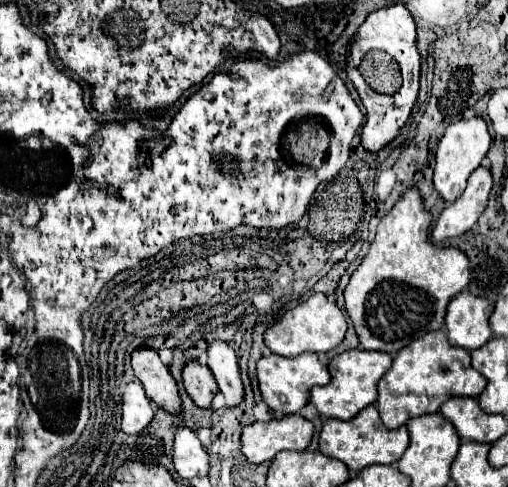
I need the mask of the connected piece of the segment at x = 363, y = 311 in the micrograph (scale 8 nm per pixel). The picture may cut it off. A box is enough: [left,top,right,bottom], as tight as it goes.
[345,189,469,353]

